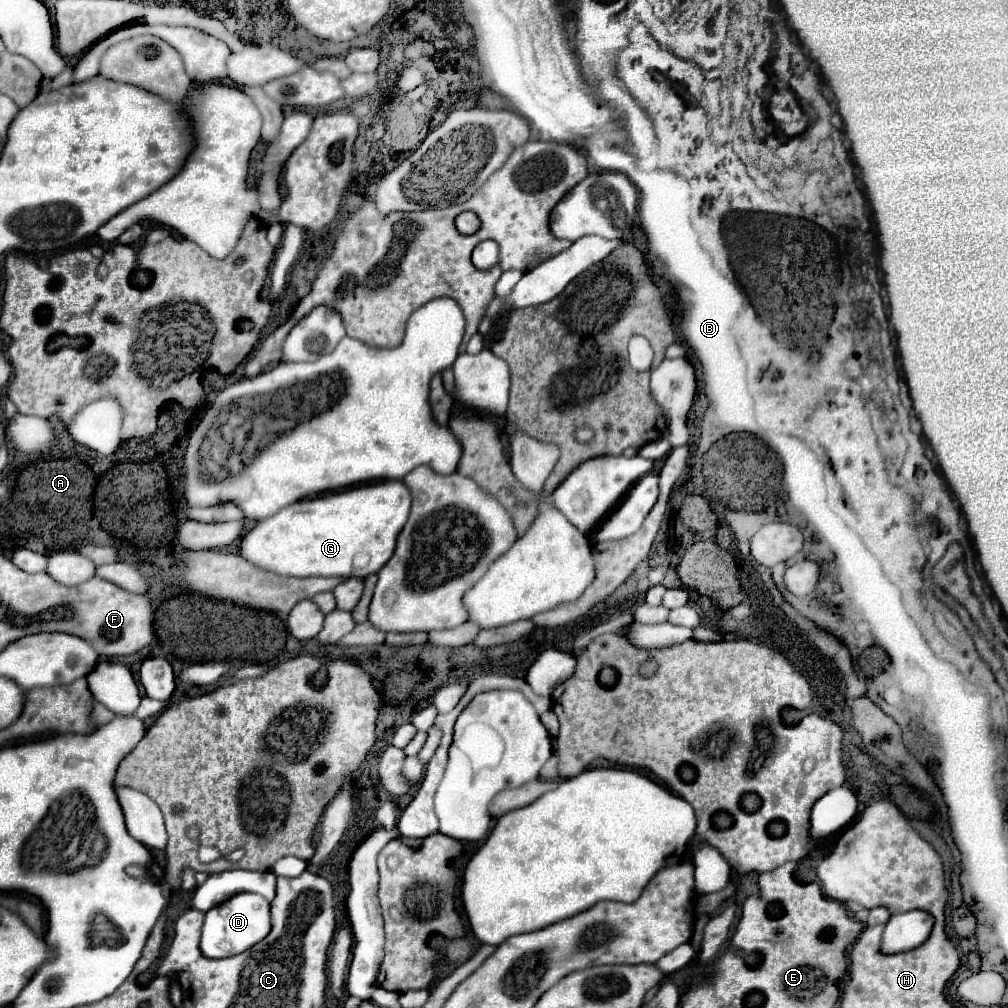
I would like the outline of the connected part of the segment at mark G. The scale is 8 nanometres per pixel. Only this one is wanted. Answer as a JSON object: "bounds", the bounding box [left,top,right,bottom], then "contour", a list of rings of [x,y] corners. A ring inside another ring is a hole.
{"bounds":[239,480,411,578],"contour":[[[385,480],[369,486],[359,486],[353,490],[313,498],[313,500],[299,500],[283,510],[279,510],[275,516],[269,516],[267,520],[259,520],[241,540],[239,554],[253,566],[281,574],[281,576],[359,576],[367,578],[369,574],[377,574],[379,568],[391,558],[391,552],[395,550],[397,532],[403,530],[403,524],[407,522],[411,508],[411,494],[407,492],[403,482],[397,480]]]}

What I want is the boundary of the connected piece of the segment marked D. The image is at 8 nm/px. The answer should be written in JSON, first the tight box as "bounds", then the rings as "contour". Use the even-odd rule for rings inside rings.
{"bounds":[201,894,271,958],"contour":[[[237,894],[231,900],[211,908],[205,914],[203,934],[201,934],[201,954],[207,958],[227,958],[249,950],[253,944],[261,942],[271,930],[269,922],[269,902],[259,894]]]}

